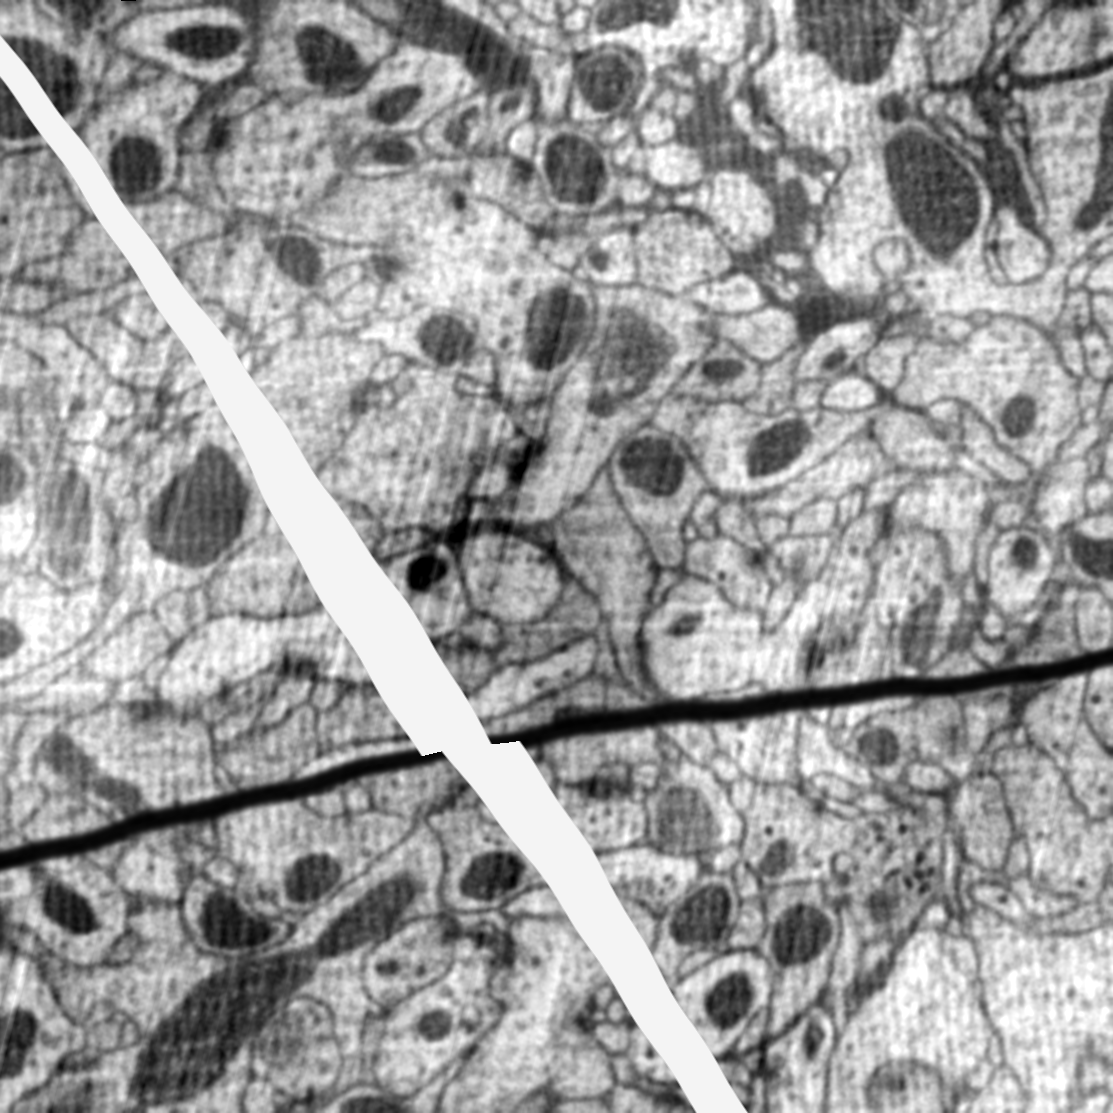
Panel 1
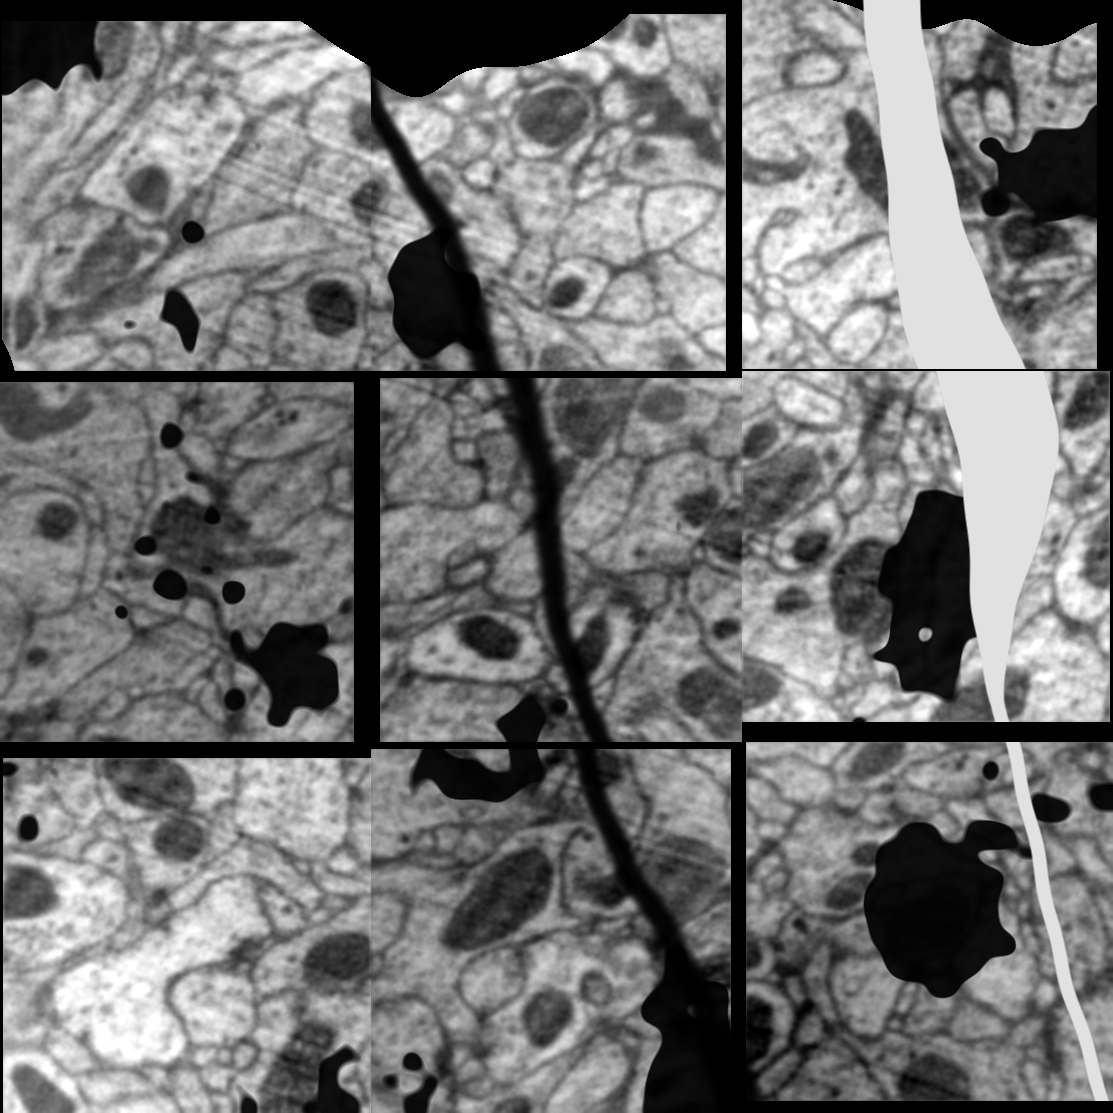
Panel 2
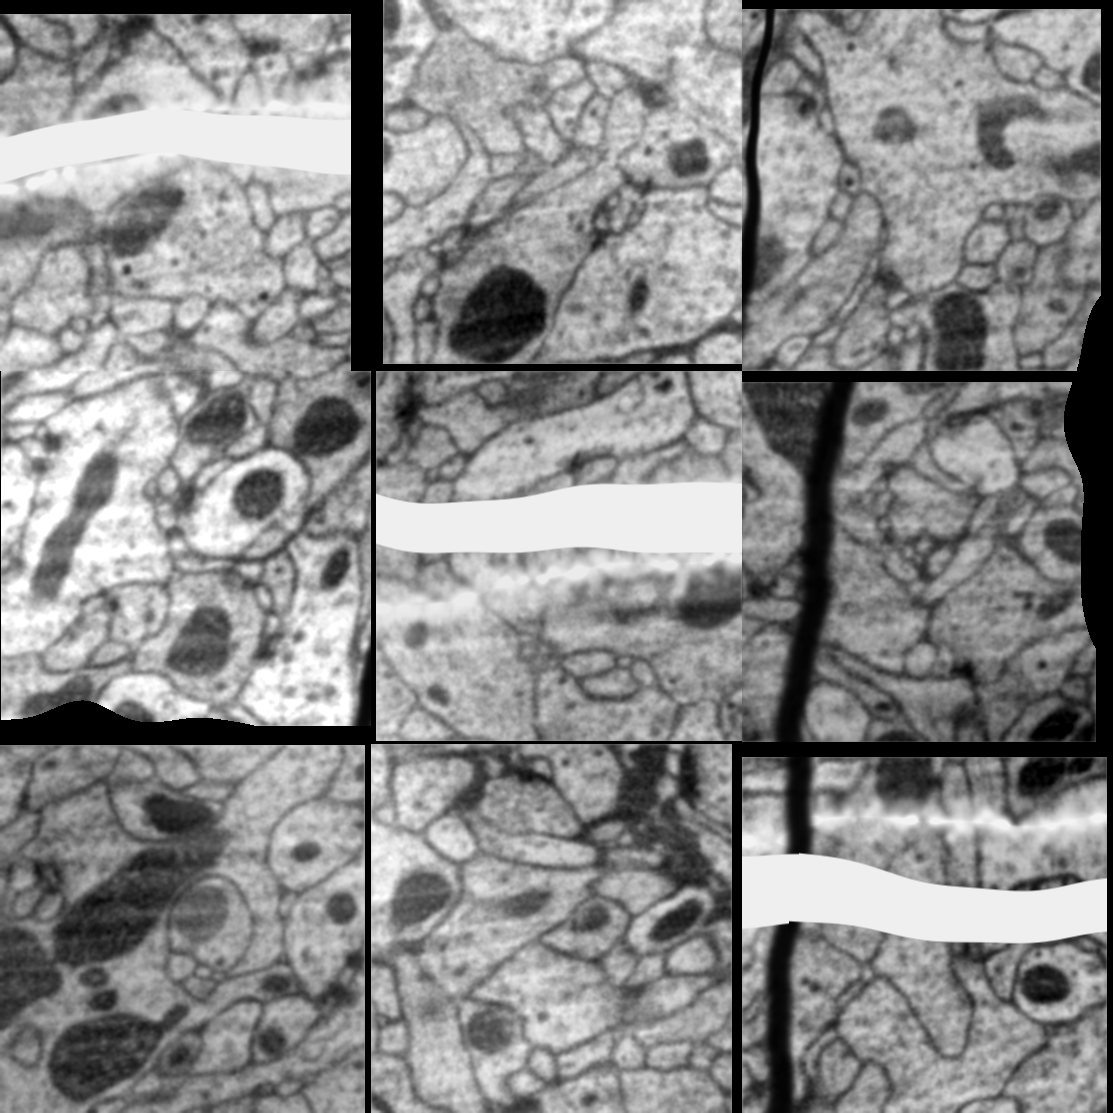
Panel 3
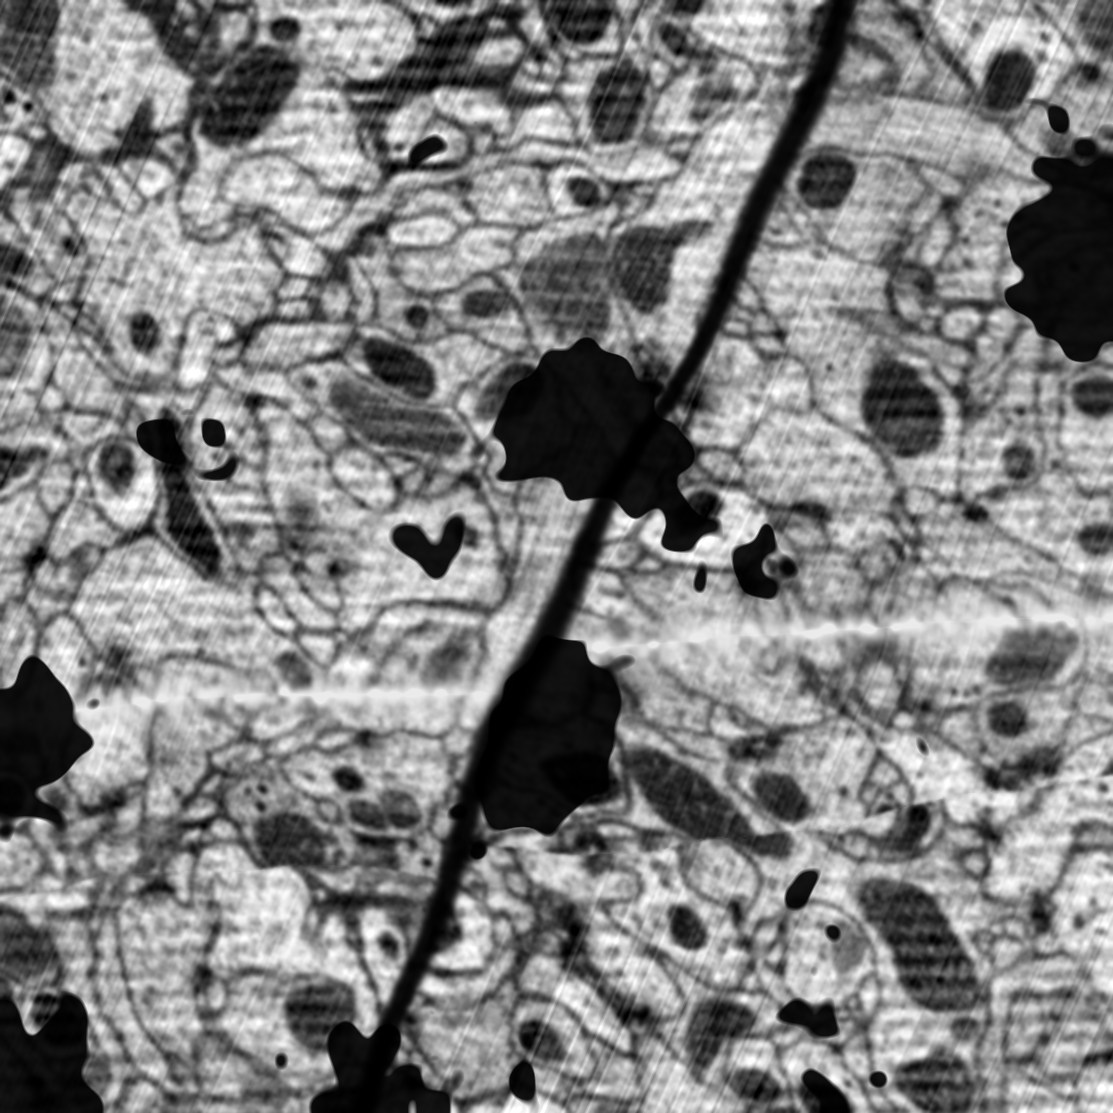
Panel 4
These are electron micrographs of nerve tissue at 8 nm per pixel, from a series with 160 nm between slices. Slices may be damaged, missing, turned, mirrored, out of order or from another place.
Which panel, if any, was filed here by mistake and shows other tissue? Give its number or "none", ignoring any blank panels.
none

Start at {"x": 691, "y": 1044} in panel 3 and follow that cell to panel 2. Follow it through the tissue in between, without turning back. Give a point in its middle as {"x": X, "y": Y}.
{"x": 853, "y": 491}

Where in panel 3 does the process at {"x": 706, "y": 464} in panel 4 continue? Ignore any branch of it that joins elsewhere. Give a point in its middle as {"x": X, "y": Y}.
{"x": 616, "y": 376}

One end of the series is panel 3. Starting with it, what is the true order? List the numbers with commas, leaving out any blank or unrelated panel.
3, 1, 4, 2

